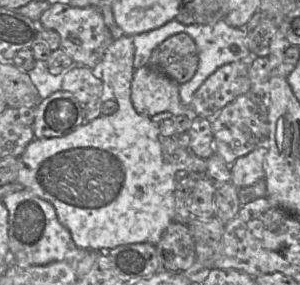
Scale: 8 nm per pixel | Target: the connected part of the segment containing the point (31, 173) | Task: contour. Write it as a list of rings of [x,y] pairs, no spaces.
[[[122,34],[114,39],[93,71],[104,83],[105,99],[116,100],[117,111],[84,122],[63,137],[34,138],[20,157],[18,182],[22,188],[54,206],[60,223],[69,230],[79,248],[102,251],[124,244],[156,245],[174,220],[177,181],[173,168],[163,158],[159,125],[151,117],[137,113],[131,101],[135,71],[133,37]]]

